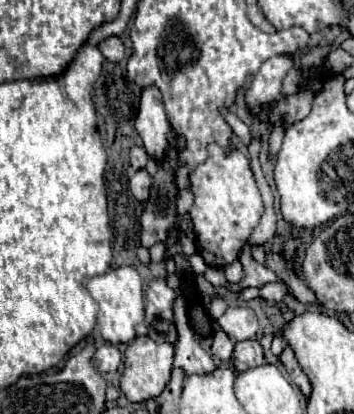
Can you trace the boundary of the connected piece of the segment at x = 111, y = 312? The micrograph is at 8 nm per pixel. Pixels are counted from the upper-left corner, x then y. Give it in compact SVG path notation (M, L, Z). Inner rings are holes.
M117 267L107 271L105 275L93 277L87 283L87 291L97 301L97 327L105 341L117 345L117 343L129 343L135 339L135 327L145 319L143 309L143 281L139 273L133 267Z

